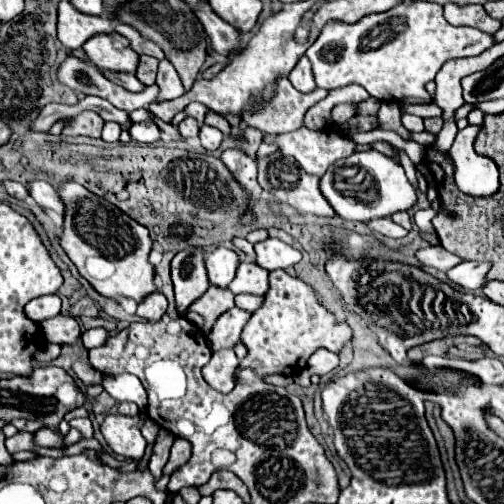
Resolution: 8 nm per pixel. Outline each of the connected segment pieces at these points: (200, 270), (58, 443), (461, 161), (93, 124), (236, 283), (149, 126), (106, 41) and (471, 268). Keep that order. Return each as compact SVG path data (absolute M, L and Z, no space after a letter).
M186 248L174 256L172 282L176 294L176 310L184 316L190 304L210 288L204 268L204 252L200 252L200 248Z
M42 428L34 434L36 438L36 444L42 444L46 448L58 448L58 450L64 450L66 444L64 444L64 436L56 430L50 430L50 428Z
M466 126L464 130L458 130L448 154L456 166L454 180L460 192L470 196L492 196L500 188L498 168L490 158L476 154L474 140L478 130L480 126Z
M86 110L78 116L74 116L68 124L68 130L62 132L64 136L90 136L90 138L100 138L104 120L98 118L98 114L94 114L92 110Z
M240 262L236 270L236 278L230 282L228 290L232 294L264 296L268 290L268 272L254 262Z
M154 122L132 124L132 126L128 128L128 132L130 132L130 136L132 136L136 142L140 142L140 144L152 144L152 142L156 142L156 140L160 138L160 130L158 130L158 126L156 126Z
M118 32L96 34L84 42L82 50L90 58L90 62L94 62L98 68L130 74L136 72L138 54L130 48L128 40Z
M460 262L448 272L448 278L466 290L480 290L484 288L486 274L490 270L490 262Z

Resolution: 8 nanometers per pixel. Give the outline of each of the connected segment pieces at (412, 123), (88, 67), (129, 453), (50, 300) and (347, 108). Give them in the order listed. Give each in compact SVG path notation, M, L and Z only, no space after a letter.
M404 114L401 121L403 126L410 132L424 131L424 120L416 115Z
M68 56L60 66L58 80L76 92L100 96L124 112L148 108L148 104L154 102L158 96L156 84L144 88L142 92L128 92L122 86L110 82L94 64L82 62L74 56Z
M108 414L100 424L100 432L106 438L108 446L114 454L140 460L146 450L146 440L140 434L140 418L138 416L122 416Z
M56 294L52 296L40 296L40 298L34 298L32 302L28 302L24 306L24 314L34 320L34 322L40 322L44 318L52 318L56 316L61 310L62 301Z
M338 104L332 110L332 120L335 124L342 124L356 116L356 104Z

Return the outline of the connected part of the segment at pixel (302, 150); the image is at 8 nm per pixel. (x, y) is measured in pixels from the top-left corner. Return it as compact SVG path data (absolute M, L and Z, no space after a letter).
M302 126L288 134L266 136L264 140L276 142L284 156L296 158L298 164L308 174L316 174L316 176L324 176L328 166L332 166L340 158L350 156L356 148L356 144L336 128L316 132Z

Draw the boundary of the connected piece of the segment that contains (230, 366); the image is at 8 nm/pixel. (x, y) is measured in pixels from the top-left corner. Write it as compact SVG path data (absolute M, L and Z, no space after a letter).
M220 350L212 354L212 360L202 368L204 380L218 392L230 392L236 382L238 358L234 350Z

